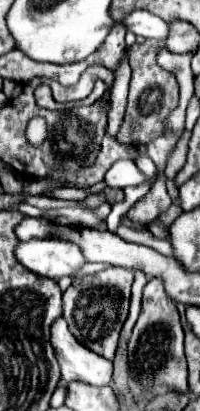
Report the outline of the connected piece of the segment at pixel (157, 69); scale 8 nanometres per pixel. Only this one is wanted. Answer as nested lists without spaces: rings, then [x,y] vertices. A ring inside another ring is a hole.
[[[146,40],[142,44],[134,44],[128,48],[128,62],[132,68],[132,80],[130,80],[130,94],[128,94],[128,104],[126,104],[126,114],[124,114],[124,122],[120,128],[120,134],[116,136],[118,142],[130,142],[130,122],[138,120],[140,124],[140,136],[144,136],[146,140],[150,138],[158,138],[162,134],[162,122],[164,118],[170,114],[170,110],[174,110],[178,106],[178,80],[176,76],[172,76],[168,70],[164,70],[156,58],[158,58],[158,50],[160,50],[160,42],[158,40]]]

